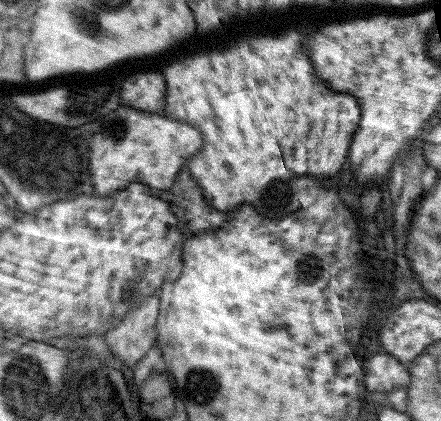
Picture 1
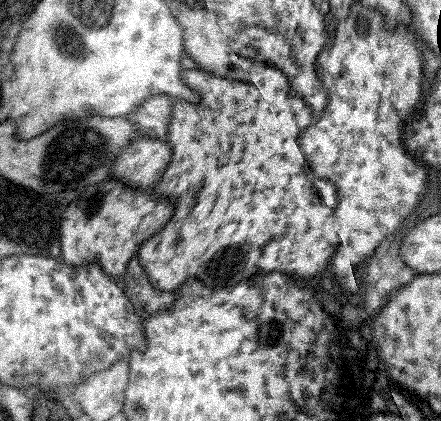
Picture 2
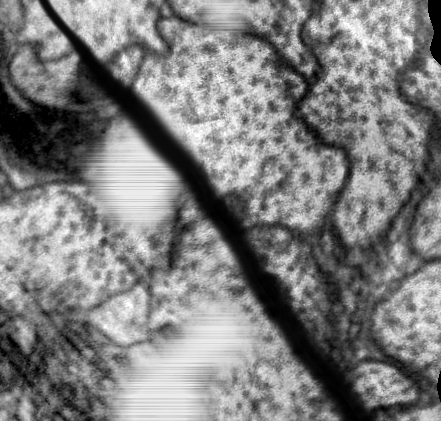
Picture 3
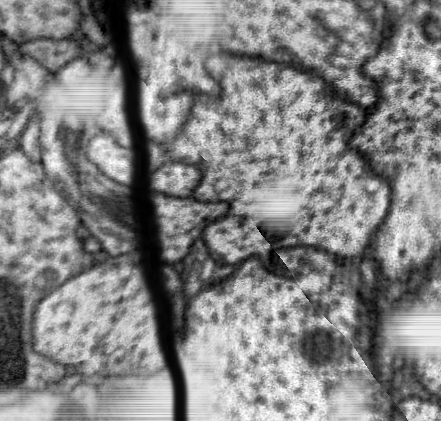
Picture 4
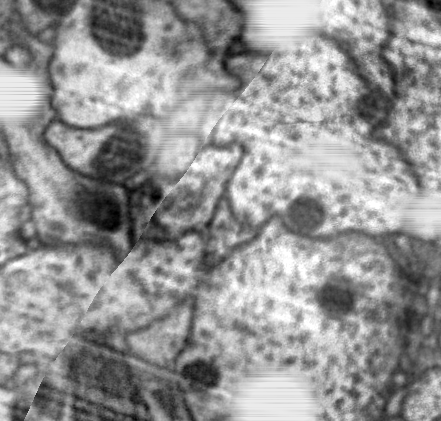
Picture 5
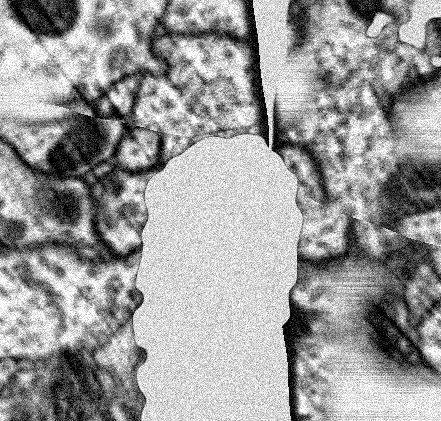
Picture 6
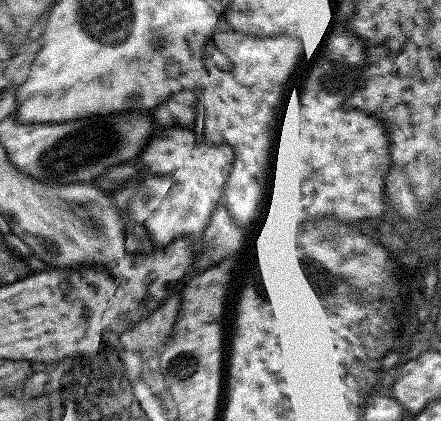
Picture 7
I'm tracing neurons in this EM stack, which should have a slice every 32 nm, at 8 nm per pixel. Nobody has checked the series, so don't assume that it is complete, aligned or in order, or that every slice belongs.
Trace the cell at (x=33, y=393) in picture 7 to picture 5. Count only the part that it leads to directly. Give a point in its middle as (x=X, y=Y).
(x=28, y=372)

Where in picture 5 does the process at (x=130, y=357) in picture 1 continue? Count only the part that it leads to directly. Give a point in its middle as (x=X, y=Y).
(x=158, y=346)

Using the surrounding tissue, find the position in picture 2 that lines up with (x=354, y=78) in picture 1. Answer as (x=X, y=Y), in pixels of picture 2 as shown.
(x=335, y=166)

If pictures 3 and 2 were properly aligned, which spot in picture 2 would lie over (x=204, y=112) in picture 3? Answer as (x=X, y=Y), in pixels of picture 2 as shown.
(x=229, y=156)

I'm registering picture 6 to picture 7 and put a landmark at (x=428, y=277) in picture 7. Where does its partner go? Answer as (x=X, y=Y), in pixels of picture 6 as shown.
(x=396, y=307)

